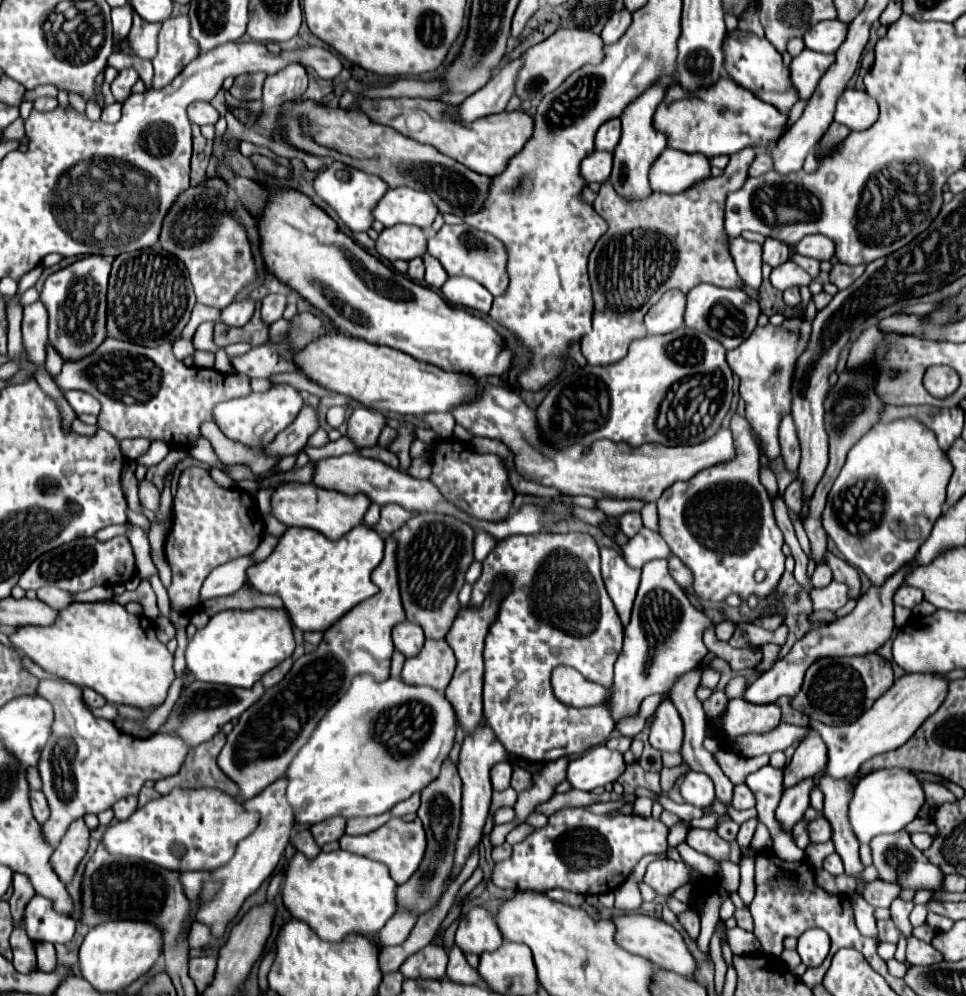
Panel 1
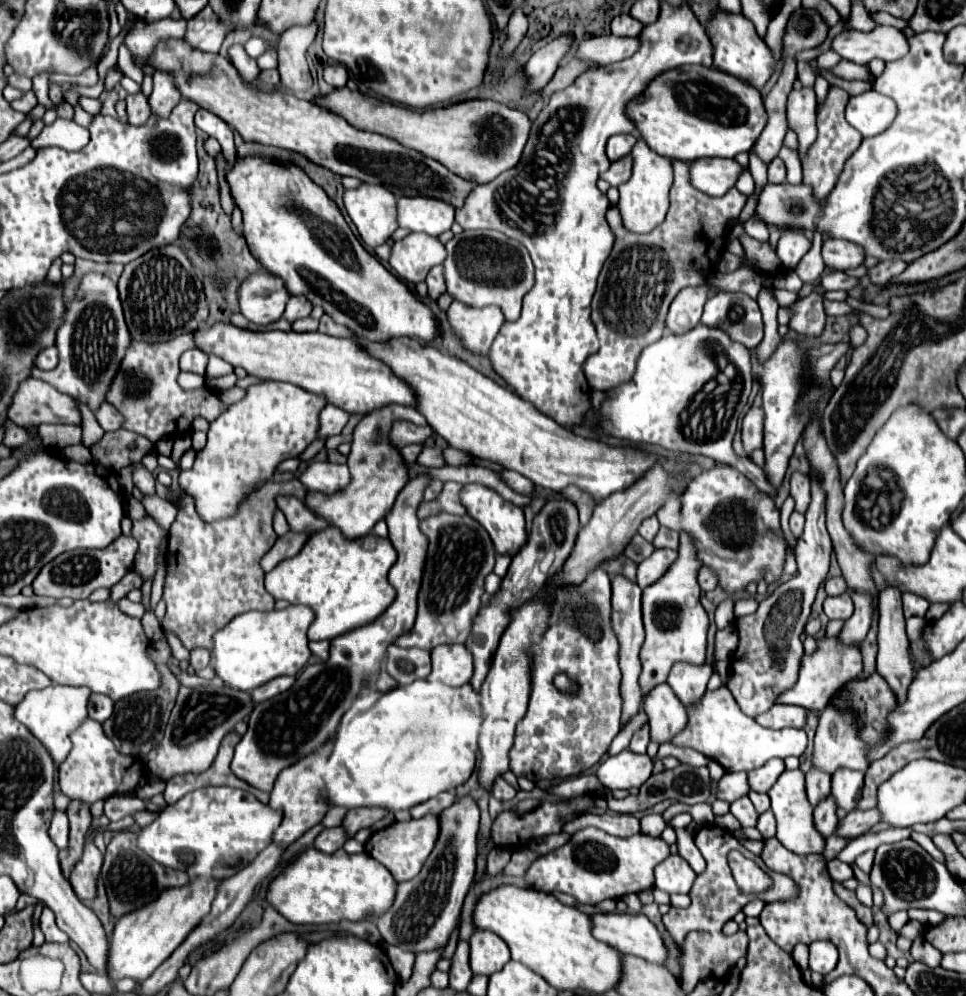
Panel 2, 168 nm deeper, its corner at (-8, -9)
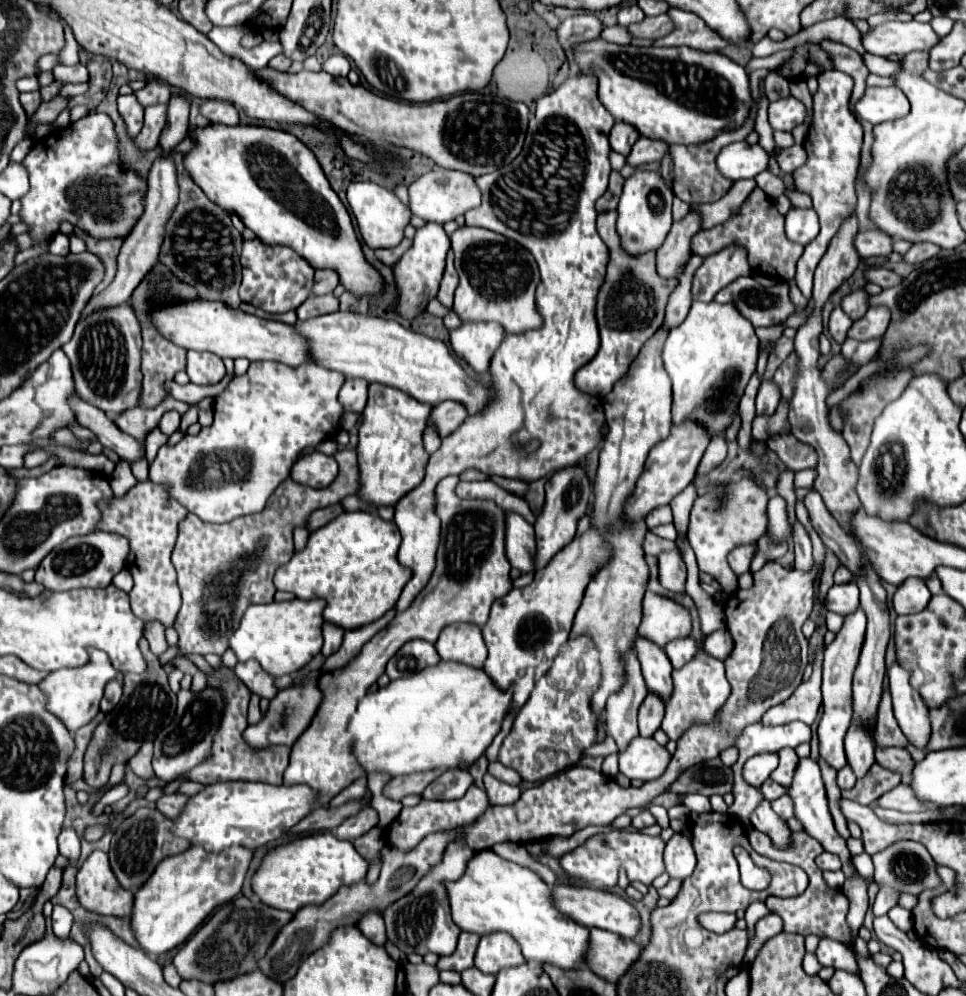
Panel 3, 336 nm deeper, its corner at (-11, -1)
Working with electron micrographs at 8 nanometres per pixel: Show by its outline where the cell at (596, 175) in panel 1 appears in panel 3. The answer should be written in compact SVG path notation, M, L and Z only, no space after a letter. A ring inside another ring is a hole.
M640 136L636 140L636 144L632 146L632 152L626 156L626 164L638 168L638 166L650 164L650 162L660 162L666 148L668 146L664 142L656 142L656 140Z

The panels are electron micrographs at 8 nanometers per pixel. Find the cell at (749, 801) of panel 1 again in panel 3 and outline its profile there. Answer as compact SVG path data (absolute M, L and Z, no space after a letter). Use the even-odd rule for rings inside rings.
M766 780L764 784L762 784L762 788L760 788L760 792L764 794L764 798L766 800L776 800L776 798L780 798L782 794L784 794L784 786L780 786L780 784L776 784L776 782L772 782L772 780Z

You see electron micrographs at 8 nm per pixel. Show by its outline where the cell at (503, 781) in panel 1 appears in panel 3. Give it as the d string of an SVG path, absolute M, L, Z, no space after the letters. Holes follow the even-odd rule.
M492 774L484 776L484 786L486 786L486 794L488 794L492 806L512 804L512 802L516 802L516 798L520 798L520 788L518 786L506 784L506 782L494 778Z

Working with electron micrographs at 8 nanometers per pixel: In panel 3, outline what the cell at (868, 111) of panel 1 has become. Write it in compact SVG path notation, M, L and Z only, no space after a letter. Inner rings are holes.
M896 86L866 88L864 96L854 104L854 112L870 124L896 120L900 116L906 116L908 110L910 102L906 94Z

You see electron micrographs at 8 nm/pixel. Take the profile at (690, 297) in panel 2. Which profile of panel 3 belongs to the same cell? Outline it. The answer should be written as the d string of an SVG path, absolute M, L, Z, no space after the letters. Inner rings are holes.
M730 246L724 252L710 254L692 278L692 302L712 302L714 294L740 276L752 274L744 262L744 250Z

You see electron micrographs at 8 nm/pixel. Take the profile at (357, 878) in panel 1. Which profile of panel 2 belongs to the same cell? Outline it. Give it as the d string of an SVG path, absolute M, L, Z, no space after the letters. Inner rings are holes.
M317 848L303 850L295 860L291 860L283 870L269 882L267 886L267 902L289 922L293 924L337 924L341 920L365 920L367 914L383 914L395 898L397 882L381 866L375 858L369 858L369 854L347 854L343 848L333 854L321 854Z

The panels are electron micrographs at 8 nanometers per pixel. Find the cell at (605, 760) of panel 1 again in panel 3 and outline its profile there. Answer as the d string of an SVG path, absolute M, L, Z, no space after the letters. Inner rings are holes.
M636 736L624 752L618 754L618 768L630 780L654 780L658 778L670 762L670 754L654 738Z

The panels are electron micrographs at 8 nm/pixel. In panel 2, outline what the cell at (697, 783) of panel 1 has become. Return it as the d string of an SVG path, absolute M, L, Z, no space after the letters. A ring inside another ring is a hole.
M735 772L735 774L725 774L717 782L717 798L733 802L741 796L749 794L749 782L747 782L747 772Z

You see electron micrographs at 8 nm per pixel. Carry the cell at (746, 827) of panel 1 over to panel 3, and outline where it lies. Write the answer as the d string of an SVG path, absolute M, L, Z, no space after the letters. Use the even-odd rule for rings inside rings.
M782 796L782 798L774 800L774 802L772 802L772 810L774 810L782 820L792 818L792 802L788 802L788 796Z

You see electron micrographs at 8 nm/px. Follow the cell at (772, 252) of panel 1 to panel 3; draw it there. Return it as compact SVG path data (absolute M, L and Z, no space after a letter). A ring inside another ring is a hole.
M790 208L790 212L786 214L786 236L790 242L806 246L818 236L818 230L820 230L818 218L812 208L810 210Z

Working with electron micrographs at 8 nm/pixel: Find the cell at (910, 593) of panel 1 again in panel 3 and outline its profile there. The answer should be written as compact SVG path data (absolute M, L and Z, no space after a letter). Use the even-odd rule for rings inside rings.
M910 578L908 582L904 582L904 586L900 586L894 594L894 610L898 614L914 614L920 612L928 606L932 594L926 588L926 582L920 582L918 578Z

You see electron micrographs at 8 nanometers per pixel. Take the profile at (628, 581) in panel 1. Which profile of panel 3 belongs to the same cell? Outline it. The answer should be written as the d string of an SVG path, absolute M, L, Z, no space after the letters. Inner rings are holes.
M634 646L622 654L622 670L622 686L608 698L606 704L606 726L620 750L624 750L624 746L628 746L628 742L638 736L636 712L648 696Z

